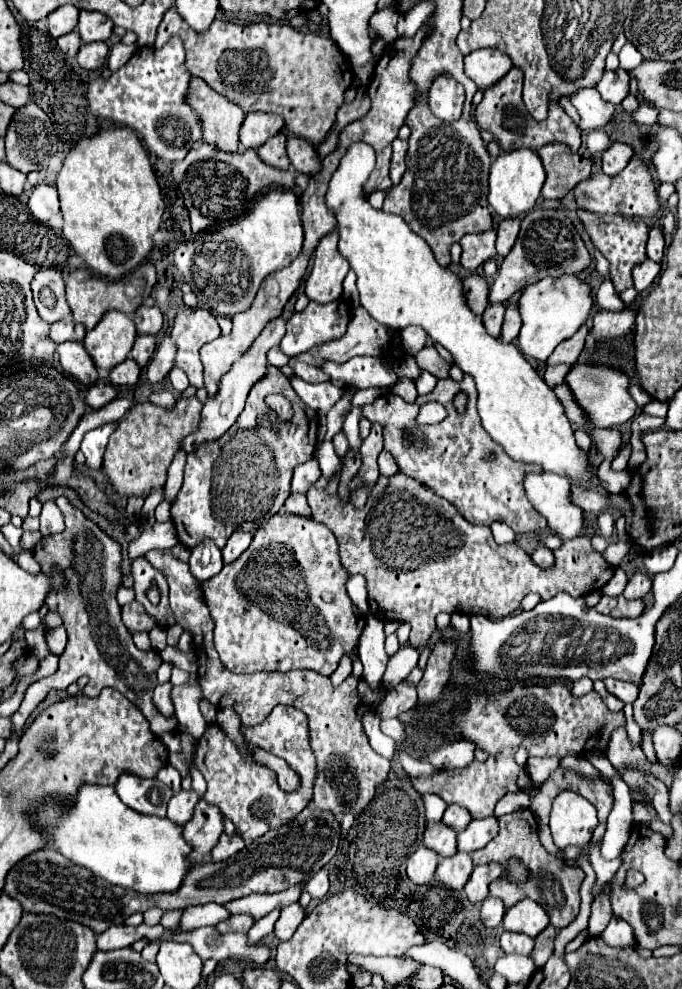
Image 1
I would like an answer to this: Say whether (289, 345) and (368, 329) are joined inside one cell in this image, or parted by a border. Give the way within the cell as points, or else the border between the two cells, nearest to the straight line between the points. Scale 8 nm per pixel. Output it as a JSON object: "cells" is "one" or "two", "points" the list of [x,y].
{"cells":"two","points":[[296,358],[303,353],[309,352],[311,349],[318,348],[319,345],[327,344],[327,341],[339,340],[347,332],[351,313]]}

